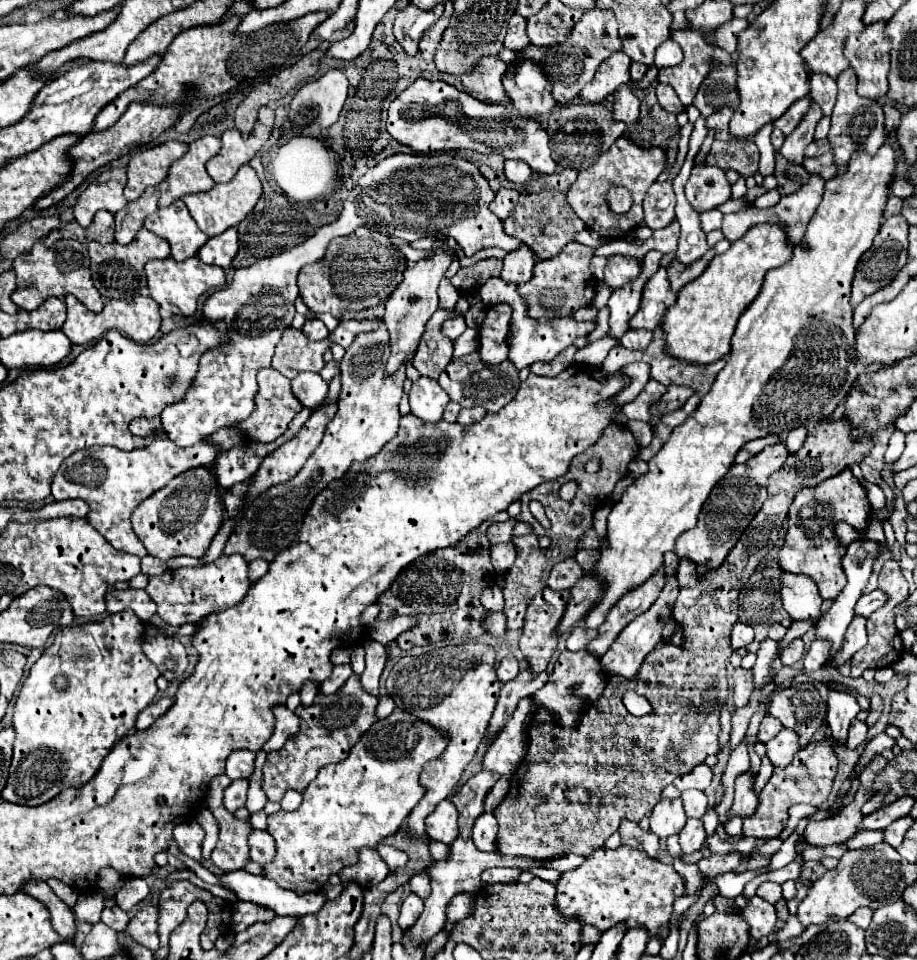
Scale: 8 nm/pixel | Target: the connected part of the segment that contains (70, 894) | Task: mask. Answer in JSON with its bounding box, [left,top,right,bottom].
[47,880,77,907]

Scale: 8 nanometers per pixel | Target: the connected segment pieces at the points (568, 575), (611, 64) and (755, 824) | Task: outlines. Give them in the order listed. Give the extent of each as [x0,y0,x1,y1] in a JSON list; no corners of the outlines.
[[547,556,583,590],[579,52,631,102],[743,736,837,840]]

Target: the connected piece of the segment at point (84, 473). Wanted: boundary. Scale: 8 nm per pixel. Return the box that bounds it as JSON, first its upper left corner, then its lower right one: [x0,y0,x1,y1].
[51,438,221,558]

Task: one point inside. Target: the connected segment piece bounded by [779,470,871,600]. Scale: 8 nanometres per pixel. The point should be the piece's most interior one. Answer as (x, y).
(810, 548)

